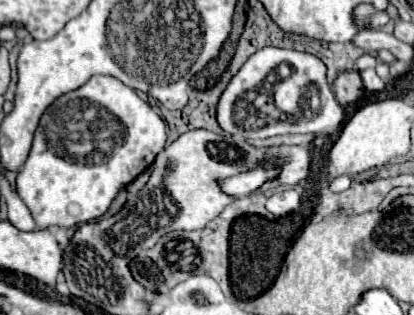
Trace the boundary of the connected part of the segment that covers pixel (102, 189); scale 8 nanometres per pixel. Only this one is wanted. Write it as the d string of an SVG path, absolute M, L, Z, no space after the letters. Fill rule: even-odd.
M92 76L82 88L74 90L74 92L68 92L66 96L60 96L54 104L50 104L48 112L44 112L40 124L38 124L38 130L36 130L36 136L34 136L34 144L32 144L32 150L30 150L30 156L28 160L24 162L22 170L18 172L18 178L16 178L16 192L18 196L24 200L24 204L30 208L38 228L48 228L48 226L62 226L62 228L72 228L76 224L84 224L88 220L96 220L100 216L104 216L112 204L112 200L116 198L116 194L128 186L138 174L142 174L152 162L154 158L164 150L164 144L166 144L166 122L140 98L136 90L128 88L126 84L122 84L120 80L112 78L112 76Z

